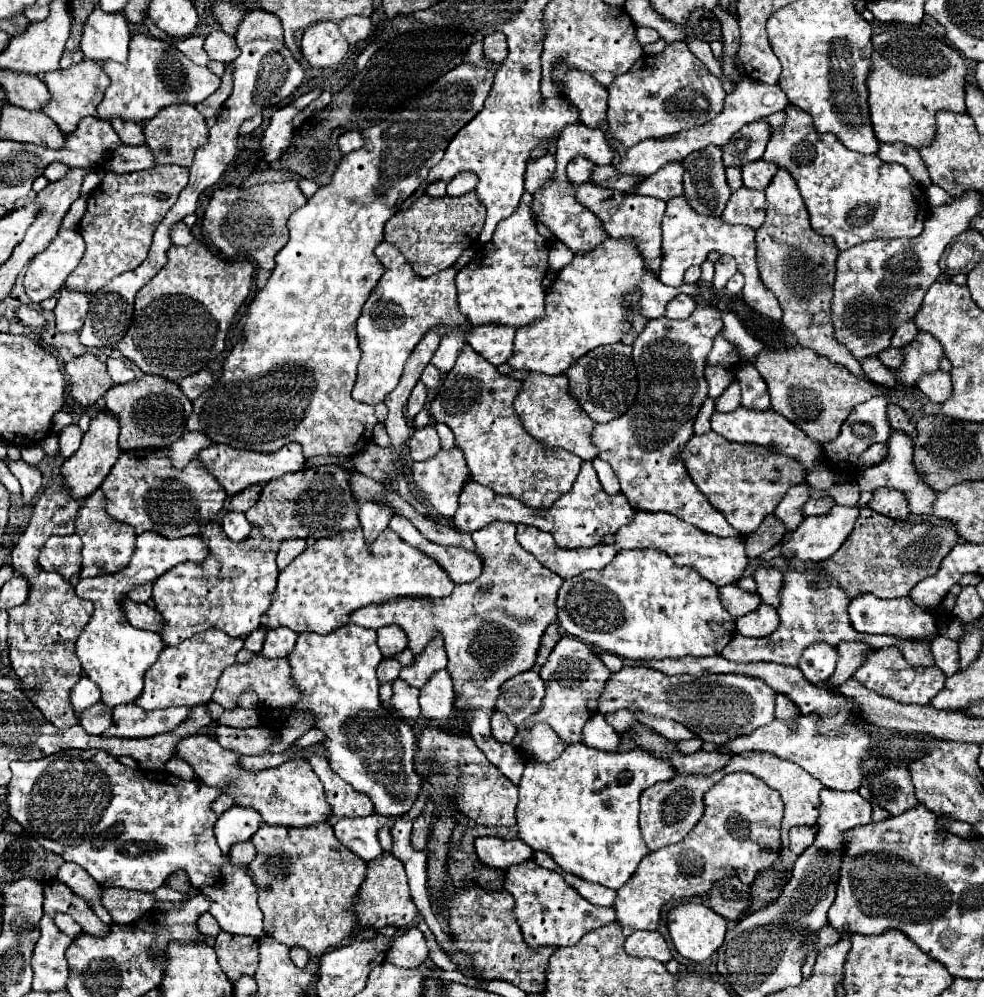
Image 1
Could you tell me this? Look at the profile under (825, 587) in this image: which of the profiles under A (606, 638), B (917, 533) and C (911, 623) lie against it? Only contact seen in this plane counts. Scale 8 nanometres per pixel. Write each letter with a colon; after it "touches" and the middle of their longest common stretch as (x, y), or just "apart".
A: touches (728, 643)
B: touches (832, 579)
C: touches (878, 633)

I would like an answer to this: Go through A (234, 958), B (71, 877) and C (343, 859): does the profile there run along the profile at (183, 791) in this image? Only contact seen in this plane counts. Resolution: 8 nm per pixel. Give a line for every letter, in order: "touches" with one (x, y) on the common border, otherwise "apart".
A: touches (239, 934)
B: touches (86, 872)
C: touches (257, 898)

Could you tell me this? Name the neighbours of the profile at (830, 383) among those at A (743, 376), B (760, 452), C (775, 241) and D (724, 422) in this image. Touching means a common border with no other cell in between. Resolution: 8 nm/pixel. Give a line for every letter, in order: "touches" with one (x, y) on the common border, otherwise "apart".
A: touches (764, 382)
B: apart
C: touches (829, 359)
D: touches (796, 425)

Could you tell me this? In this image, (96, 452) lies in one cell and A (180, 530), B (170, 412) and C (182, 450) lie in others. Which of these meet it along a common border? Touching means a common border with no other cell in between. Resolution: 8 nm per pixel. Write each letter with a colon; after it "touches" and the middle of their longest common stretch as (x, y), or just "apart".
A: touches (110, 469)
B: touches (118, 424)
C: apart

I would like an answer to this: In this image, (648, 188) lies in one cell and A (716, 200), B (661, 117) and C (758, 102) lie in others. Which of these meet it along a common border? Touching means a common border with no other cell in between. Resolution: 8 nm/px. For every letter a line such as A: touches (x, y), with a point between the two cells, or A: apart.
A: touches (683, 179)
B: apart
C: touches (661, 168)

